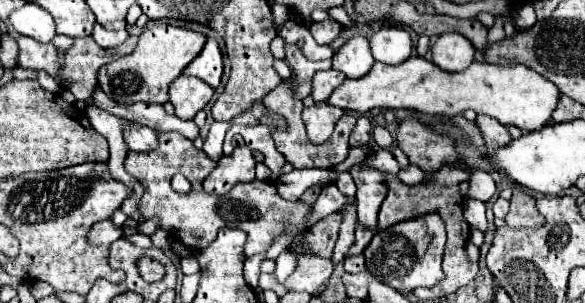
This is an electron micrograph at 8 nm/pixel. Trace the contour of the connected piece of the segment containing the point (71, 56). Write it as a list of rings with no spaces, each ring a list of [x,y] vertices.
[[[91,36],[75,38],[73,46],[65,52],[65,68],[61,68],[61,76],[71,80],[69,90],[73,96],[77,100],[89,100],[93,88],[97,86],[97,70],[125,54],[131,54],[137,40],[137,36],[129,36],[125,44],[115,50],[103,50],[101,46],[95,46]]]

